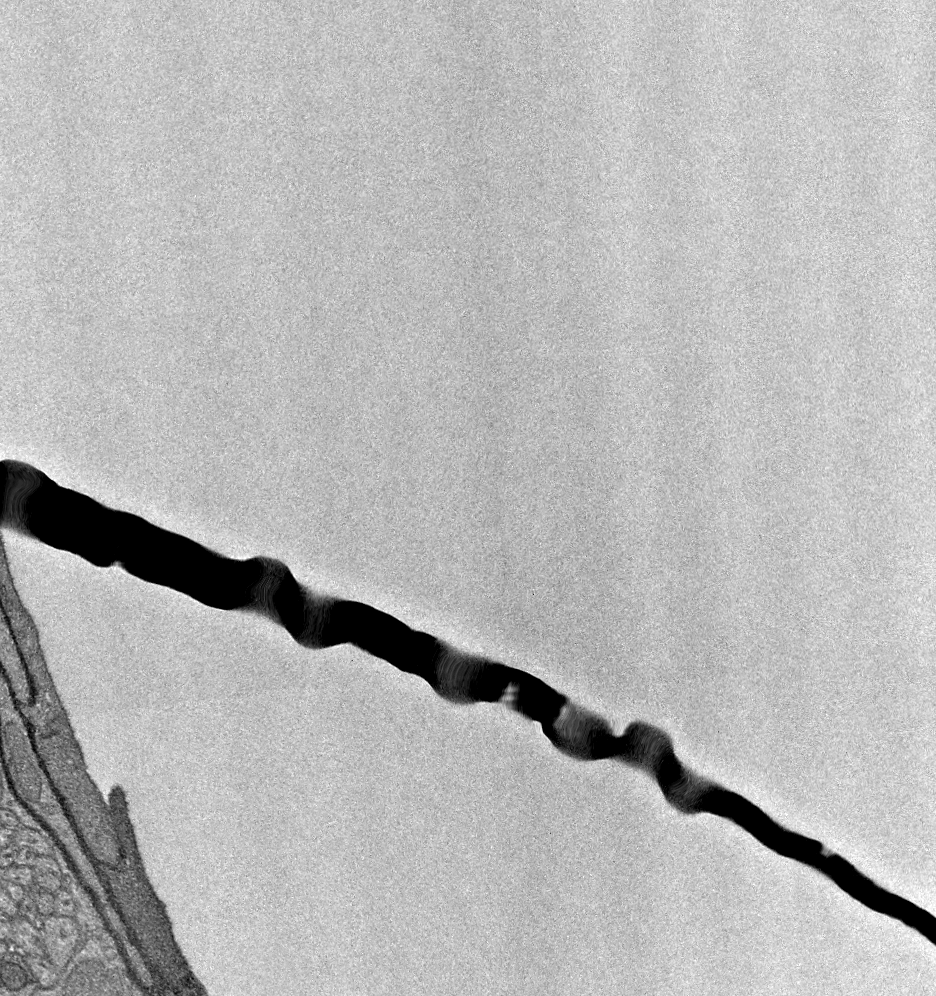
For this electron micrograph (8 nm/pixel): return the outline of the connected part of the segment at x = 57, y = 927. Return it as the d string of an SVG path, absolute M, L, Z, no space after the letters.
M51 914L40 919L46 958L58 969L63 970L78 944L78 925L73 917Z

